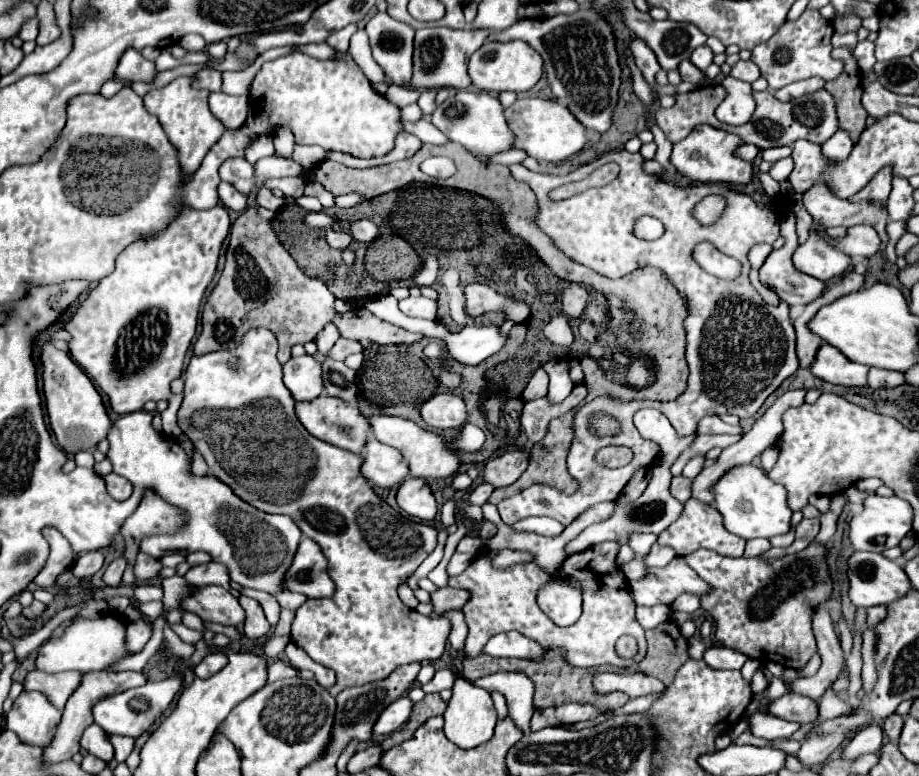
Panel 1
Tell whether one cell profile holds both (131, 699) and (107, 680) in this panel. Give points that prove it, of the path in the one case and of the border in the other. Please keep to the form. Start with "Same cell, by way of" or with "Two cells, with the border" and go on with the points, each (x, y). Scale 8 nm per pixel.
Two cells, with the border (92, 721), (93, 706), (100, 699), (125, 692), (125, 690), (130, 690), (131, 688), (138, 688), (149, 681)

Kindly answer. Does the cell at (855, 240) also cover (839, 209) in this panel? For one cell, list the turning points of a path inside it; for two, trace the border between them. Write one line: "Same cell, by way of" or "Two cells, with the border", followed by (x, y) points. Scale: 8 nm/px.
Two cells, with the border (848, 229), (856, 225), (871, 225), (880, 236), (879, 252)

